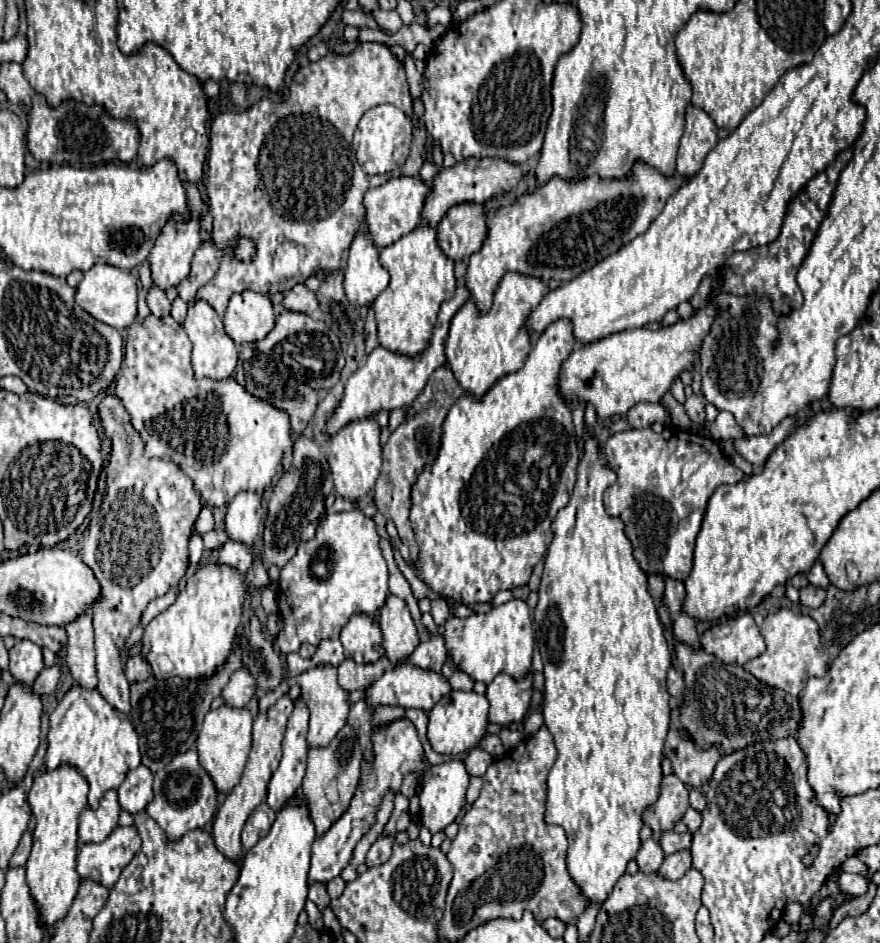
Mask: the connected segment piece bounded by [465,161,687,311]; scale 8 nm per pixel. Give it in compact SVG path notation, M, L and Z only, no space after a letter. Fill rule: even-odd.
M635 161L631 173L615 181L603 181L599 177L563 181L563 177L551 177L547 183L537 185L535 191L523 193L515 205L497 209L487 217L487 239L481 251L471 255L465 275L471 301L475 301L481 311L487 311L507 271L535 275L545 281L555 279L555 275L559 281L575 279L579 273L645 233L651 221L663 211L665 201L681 185L677 181L687 183L685 177L673 175L667 179L657 169L651 169L651 165Z

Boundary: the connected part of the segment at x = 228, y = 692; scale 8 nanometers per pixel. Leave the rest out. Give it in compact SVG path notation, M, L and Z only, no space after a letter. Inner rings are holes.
M239 669L231 675L227 687L223 689L223 699L231 707L245 707L255 693L255 677L247 669Z

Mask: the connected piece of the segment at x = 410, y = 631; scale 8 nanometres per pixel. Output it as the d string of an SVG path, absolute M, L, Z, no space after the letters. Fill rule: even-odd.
M389 595L381 607L381 629L385 657L395 663L409 657L419 645L417 627L413 623L409 607L405 599L397 595Z

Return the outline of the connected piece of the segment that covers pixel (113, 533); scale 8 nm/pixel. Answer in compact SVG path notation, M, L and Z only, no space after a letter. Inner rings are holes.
M107 395L103 399L103 407L113 413L115 429L105 427L105 433L111 441L111 457L107 465L107 481L103 491L103 501L99 511L91 517L89 527L81 537L81 559L95 573L95 579L101 585L99 601L91 607L93 611L93 627L95 627L95 663L97 663L97 689L101 695L125 715L129 715L129 681L123 673L123 657L121 651L131 629L139 623L143 609L149 601L165 595L171 587L177 587L181 577L189 565L187 543L193 533L193 523L201 511L201 497L193 487L193 481L175 465L161 459L145 459L143 457L143 441L131 429L129 415L121 401L115 395Z

